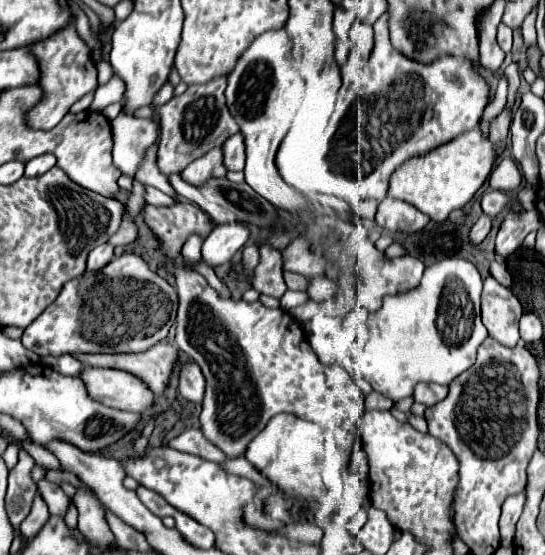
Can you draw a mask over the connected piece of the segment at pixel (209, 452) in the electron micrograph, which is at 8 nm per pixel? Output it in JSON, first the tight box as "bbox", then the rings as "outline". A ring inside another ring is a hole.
{"bbox":[170,428,230,462],"outline":[[[194,428],[186,430],[178,438],[174,438],[170,442],[170,446],[176,448],[176,450],[180,450],[180,452],[190,452],[190,454],[196,454],[200,458],[214,460],[214,462],[226,462],[226,460],[230,460],[224,452],[218,452],[218,448],[214,448],[214,444],[210,444],[210,440],[206,440],[200,430],[194,430]]]}

